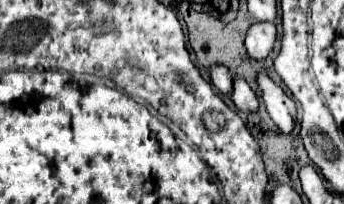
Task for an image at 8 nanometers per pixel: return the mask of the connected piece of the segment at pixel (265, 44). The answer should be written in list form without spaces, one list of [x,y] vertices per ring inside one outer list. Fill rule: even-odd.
[[[257,21],[249,27],[247,37],[245,37],[245,47],[247,47],[249,57],[263,61],[273,49],[273,43],[275,43],[275,23]]]

